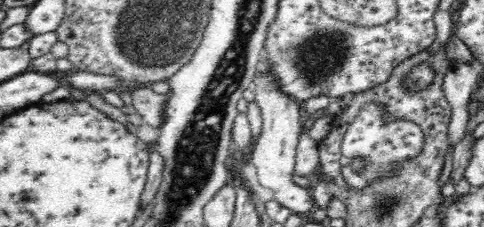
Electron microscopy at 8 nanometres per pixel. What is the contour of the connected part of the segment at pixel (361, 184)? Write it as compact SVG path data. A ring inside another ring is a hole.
M368 102L347 127L347 132L343 135L341 141L341 159L339 162L343 181L349 187L364 191L368 187L374 187L378 181L400 177L401 167L408 160L419 156L423 145L424 132L416 122L401 119L384 124L380 106L374 104L374 102ZM356 155L361 155L369 161L363 174L356 174L350 166L352 157L356 157Z

